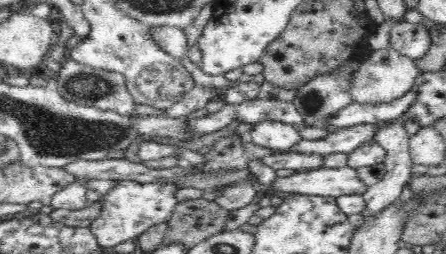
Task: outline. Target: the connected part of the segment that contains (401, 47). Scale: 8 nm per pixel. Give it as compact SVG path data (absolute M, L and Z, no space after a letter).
M408 21L396 22L389 32L388 47L414 60L428 51L430 32L424 24L414 25Z

